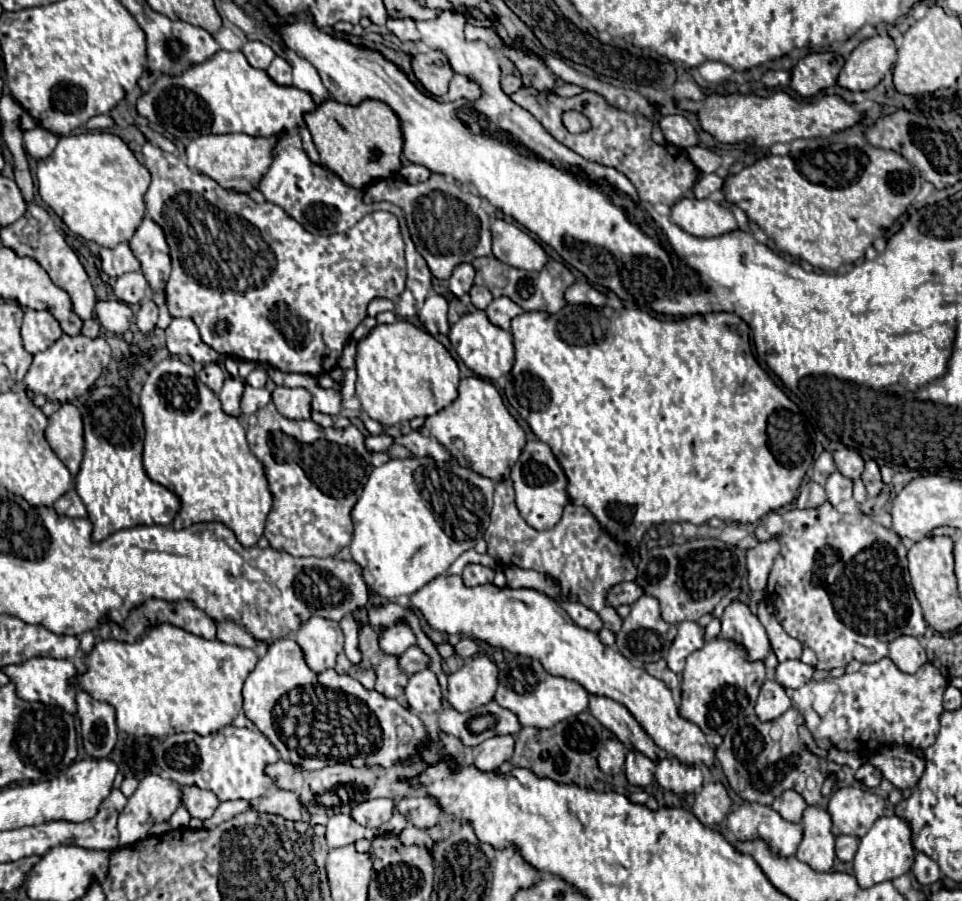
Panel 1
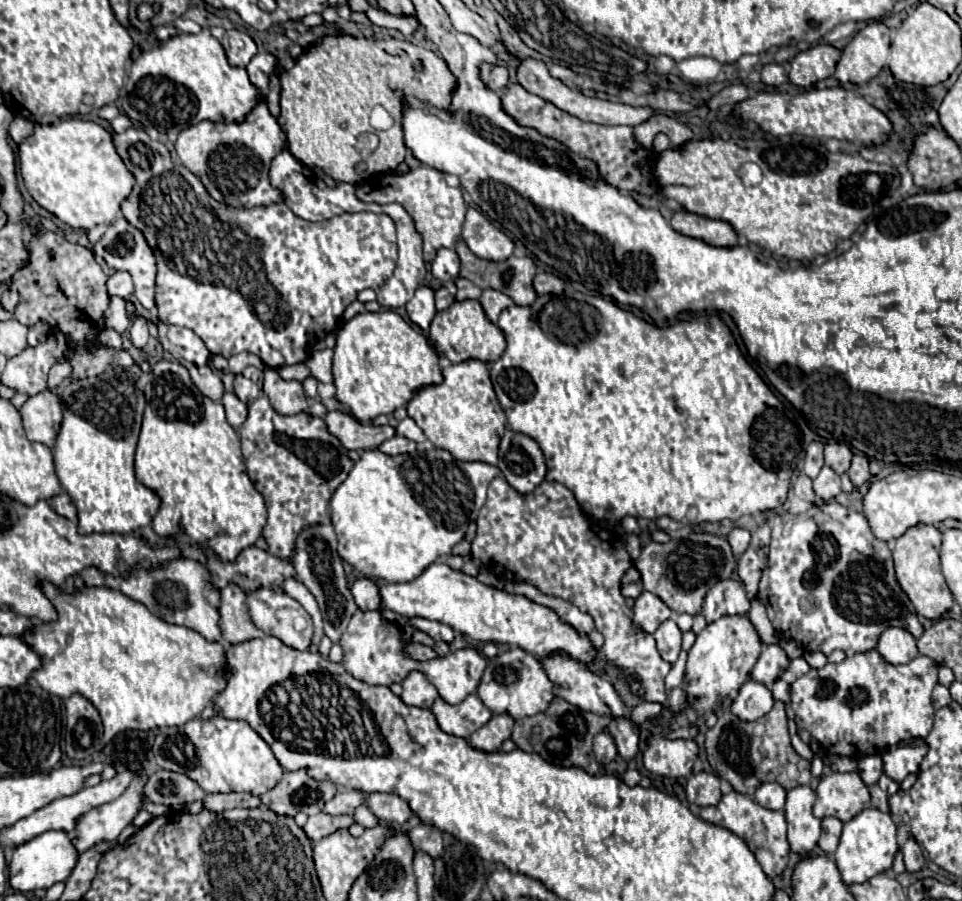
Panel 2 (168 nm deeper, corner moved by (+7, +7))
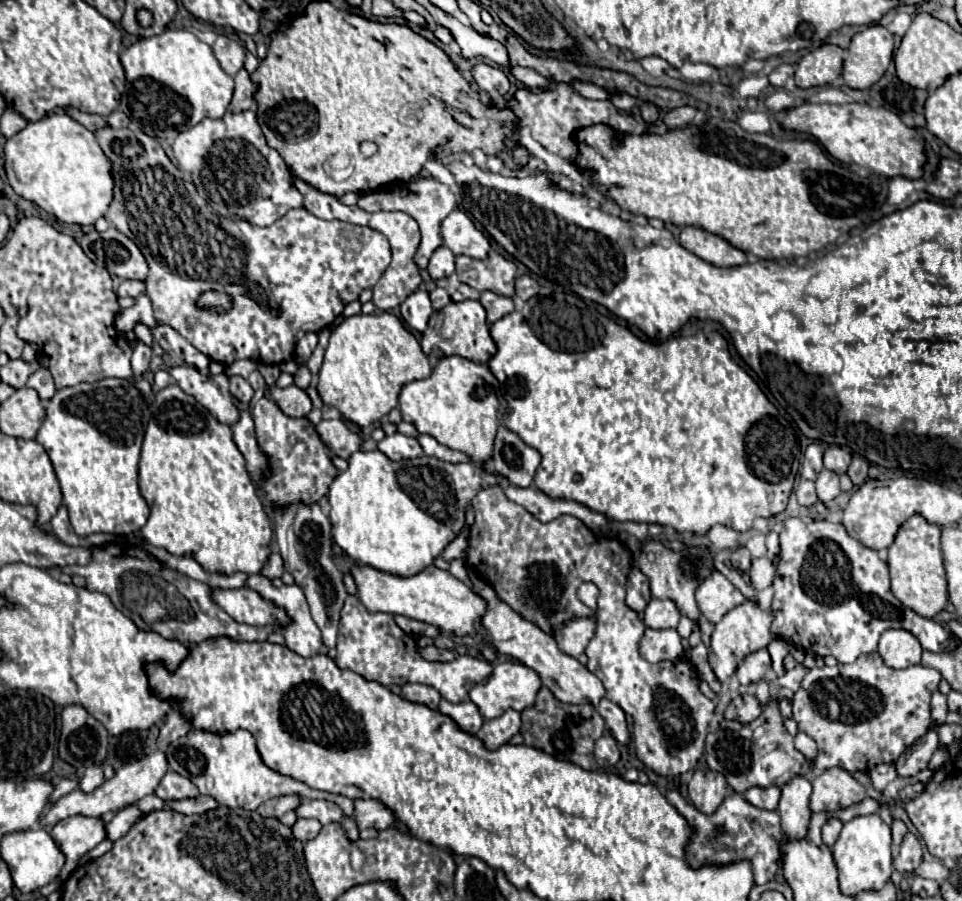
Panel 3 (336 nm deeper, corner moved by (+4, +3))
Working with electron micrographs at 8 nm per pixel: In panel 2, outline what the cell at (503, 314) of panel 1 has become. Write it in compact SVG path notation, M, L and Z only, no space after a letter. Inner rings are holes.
M484 289L484 291L482 291L482 297L480 297L480 303L482 303L482 307L484 307L486 317L488 317L492 323L496 323L496 321L498 321L498 315L502 313L502 309L510 307L514 301L512 301L508 295L504 295L504 293L496 291L496 289Z

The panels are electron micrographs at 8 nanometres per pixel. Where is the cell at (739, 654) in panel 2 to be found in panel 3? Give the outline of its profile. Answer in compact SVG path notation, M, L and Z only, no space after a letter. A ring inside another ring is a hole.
M745 601L743 605L735 607L733 611L729 611L717 625L715 631L711 635L711 643L709 643L709 663L711 669L715 673L715 677L725 683L731 675L735 675L737 671L737 663L741 663L741 659L745 659L745 655L751 655L753 651L759 651L763 647L769 645L771 637L771 613L763 611L757 603L753 601Z

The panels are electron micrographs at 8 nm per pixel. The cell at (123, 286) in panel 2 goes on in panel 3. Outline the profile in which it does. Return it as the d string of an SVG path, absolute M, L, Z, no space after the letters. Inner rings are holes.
M121 281L121 285L117 287L117 295L119 297L139 297L145 291L145 283L143 281Z

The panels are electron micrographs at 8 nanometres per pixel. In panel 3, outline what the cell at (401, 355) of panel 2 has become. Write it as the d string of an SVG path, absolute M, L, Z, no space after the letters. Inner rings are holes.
M385 311L373 315L361 313L343 319L343 323L333 329L319 371L317 391L323 403L337 407L345 419L359 427L369 427L397 407L401 387L415 379L427 379L431 371L419 341L405 329L399 317Z

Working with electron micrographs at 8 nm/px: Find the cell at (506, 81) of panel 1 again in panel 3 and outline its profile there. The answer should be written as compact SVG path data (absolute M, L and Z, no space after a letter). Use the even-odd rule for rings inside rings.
M475 65L473 79L479 85L479 89L483 89L491 99L499 99L507 95L511 87L505 71L499 67L491 67L491 65Z

